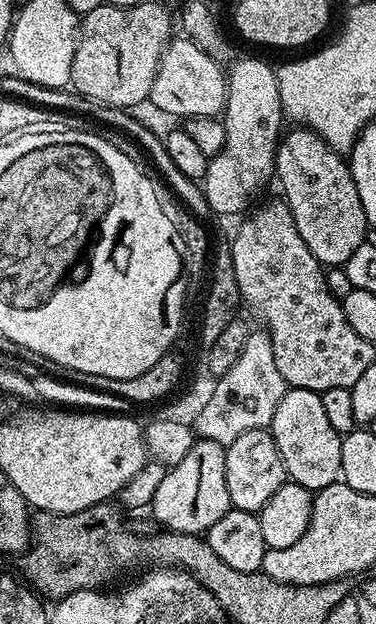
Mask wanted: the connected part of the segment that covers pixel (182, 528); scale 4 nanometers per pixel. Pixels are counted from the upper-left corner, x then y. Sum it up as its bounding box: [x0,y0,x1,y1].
[151,438,231,535]

